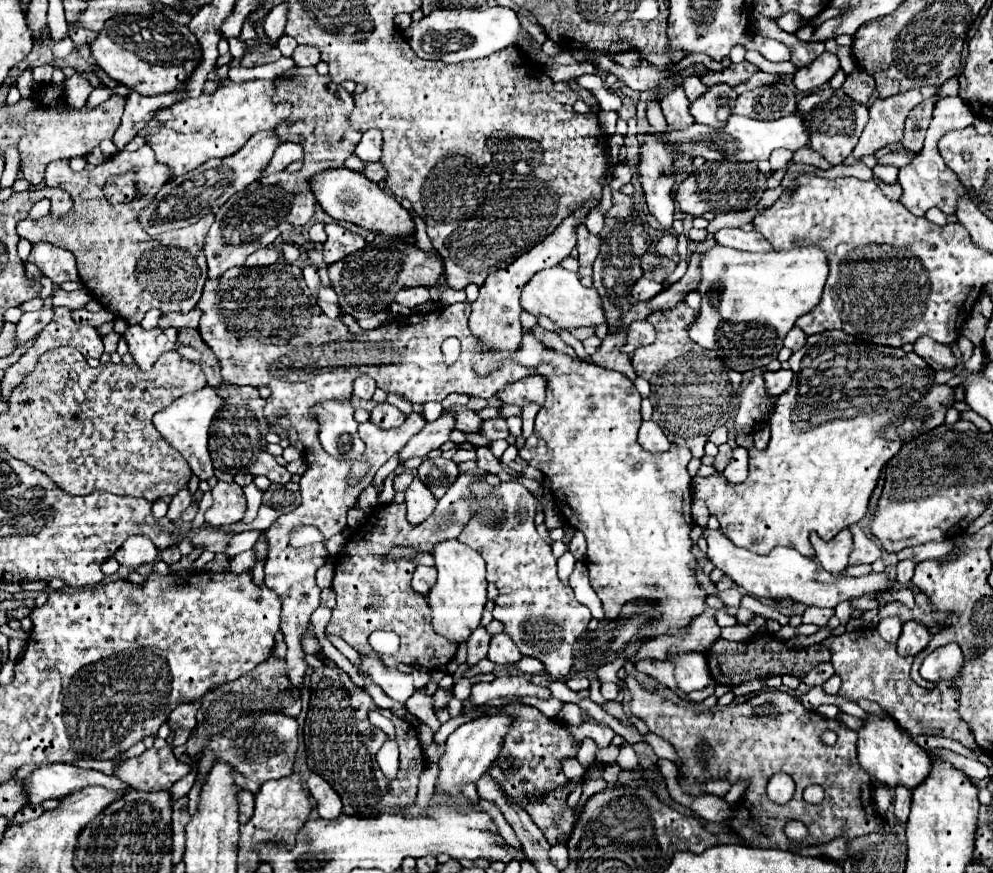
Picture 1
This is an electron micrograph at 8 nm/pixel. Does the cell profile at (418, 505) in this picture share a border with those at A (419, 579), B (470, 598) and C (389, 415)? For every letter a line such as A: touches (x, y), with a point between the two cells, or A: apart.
A: apart
B: apart
C: apart

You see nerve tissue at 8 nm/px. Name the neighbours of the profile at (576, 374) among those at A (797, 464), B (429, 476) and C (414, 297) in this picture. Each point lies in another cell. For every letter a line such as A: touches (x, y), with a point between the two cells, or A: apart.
A: touches (691, 488)
B: apart
C: apart

